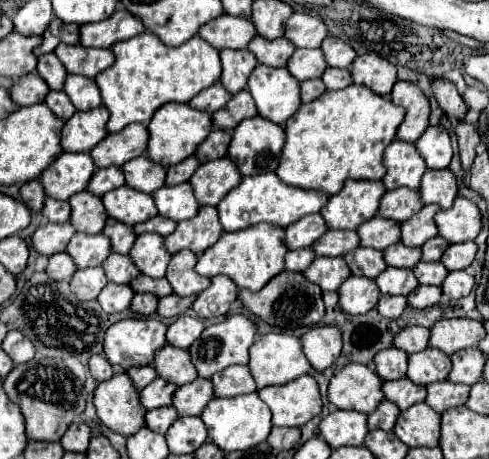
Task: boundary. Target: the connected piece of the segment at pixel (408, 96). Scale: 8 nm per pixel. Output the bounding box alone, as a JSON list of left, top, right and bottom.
[392,80,430,142]

